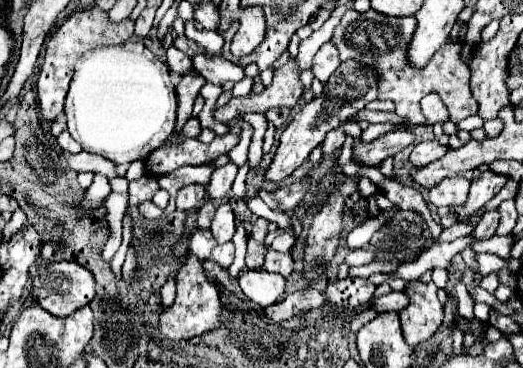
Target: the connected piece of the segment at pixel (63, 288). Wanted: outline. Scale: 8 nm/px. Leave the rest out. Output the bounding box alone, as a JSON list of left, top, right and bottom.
[33,261,95,317]

